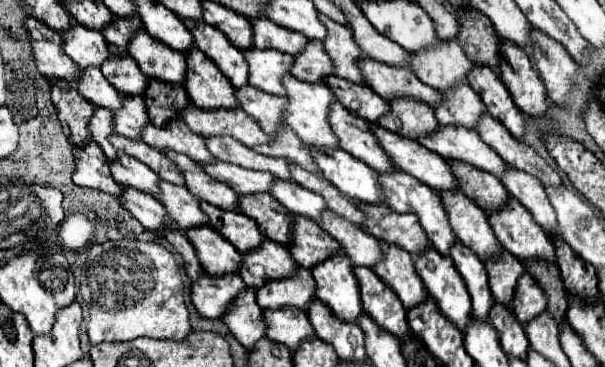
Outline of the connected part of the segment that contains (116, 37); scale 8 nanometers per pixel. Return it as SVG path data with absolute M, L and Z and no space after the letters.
M114 18L114 26L110 26L110 30L102 30L102 36L106 38L106 44L110 46L112 54L124 56L128 54L128 40L138 28L142 28L140 18Z

